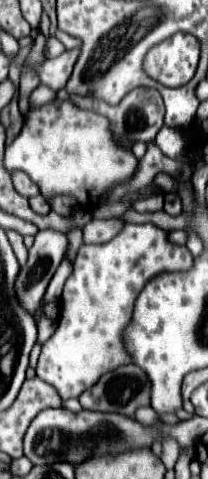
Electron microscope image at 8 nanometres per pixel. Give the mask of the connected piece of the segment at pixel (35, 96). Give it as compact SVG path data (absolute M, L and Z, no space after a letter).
M37 86L31 94L29 94L29 106L31 108L39 108L39 106L43 106L43 104L47 104L47 102L53 102L57 98L57 94L51 90L51 88L47 88L47 86Z

